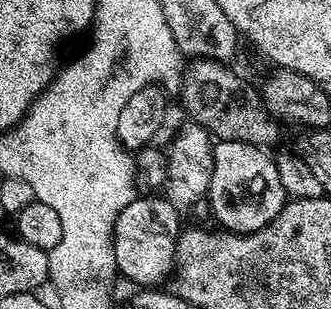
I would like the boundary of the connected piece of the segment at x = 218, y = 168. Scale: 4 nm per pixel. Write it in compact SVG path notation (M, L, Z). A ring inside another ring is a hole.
M236 141L214 142L212 179L208 185L206 200L211 200L211 213L220 221L224 230L232 233L252 233L278 215L285 204L281 179L275 170L275 162L266 157L257 145Z

